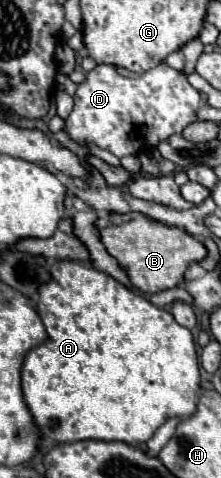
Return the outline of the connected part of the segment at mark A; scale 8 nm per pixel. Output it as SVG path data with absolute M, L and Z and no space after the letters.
M58 260L52 264L50 272L52 272L52 280L48 280L48 284L44 284L44 288L40 288L40 292L38 292L38 296L40 296L38 314L46 326L48 338L40 346L36 346L34 350L28 352L24 366L22 366L24 400L26 400L26 406L28 406L34 422L40 426L42 436L48 440L56 440L58 444L78 442L78 440L120 440L120 442L128 442L128 444L140 444L140 442L146 442L156 432L156 428L166 422L166 418L192 416L196 410L194 400L196 400L196 390L200 384L200 372L198 372L196 348L194 348L190 330L176 324L176 320L172 318L170 312L150 304L146 298L128 290L124 284L116 282L106 272L100 272L88 264L74 262L74 260Z

